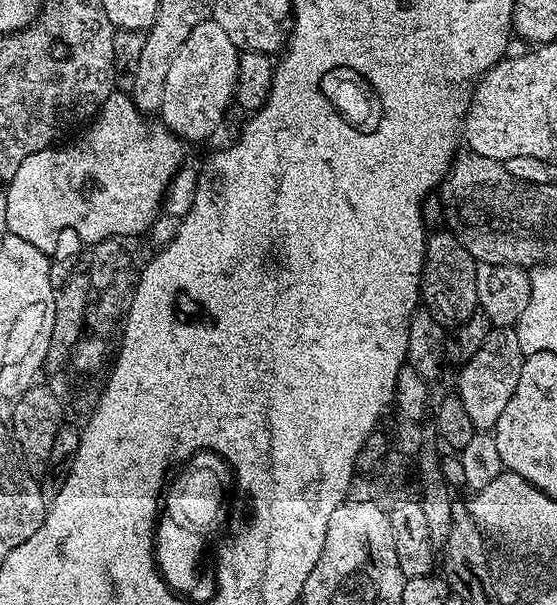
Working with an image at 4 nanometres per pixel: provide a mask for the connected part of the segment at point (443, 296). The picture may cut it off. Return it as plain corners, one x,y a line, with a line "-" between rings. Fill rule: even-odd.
438,229
433,232
426,240
426,256
422,266
422,290
421,298
425,306
441,321
444,325
457,325
463,323
468,317
472,317
479,310
478,294
476,293
476,269
478,260
468,253
468,249
449,229

